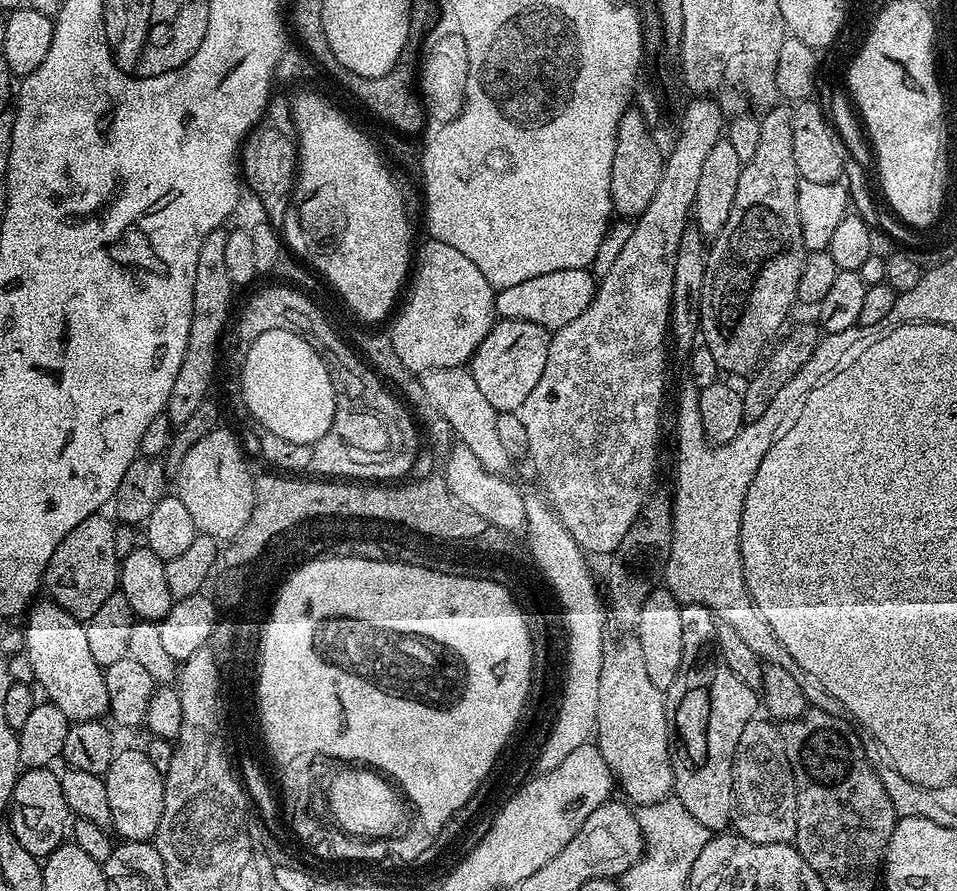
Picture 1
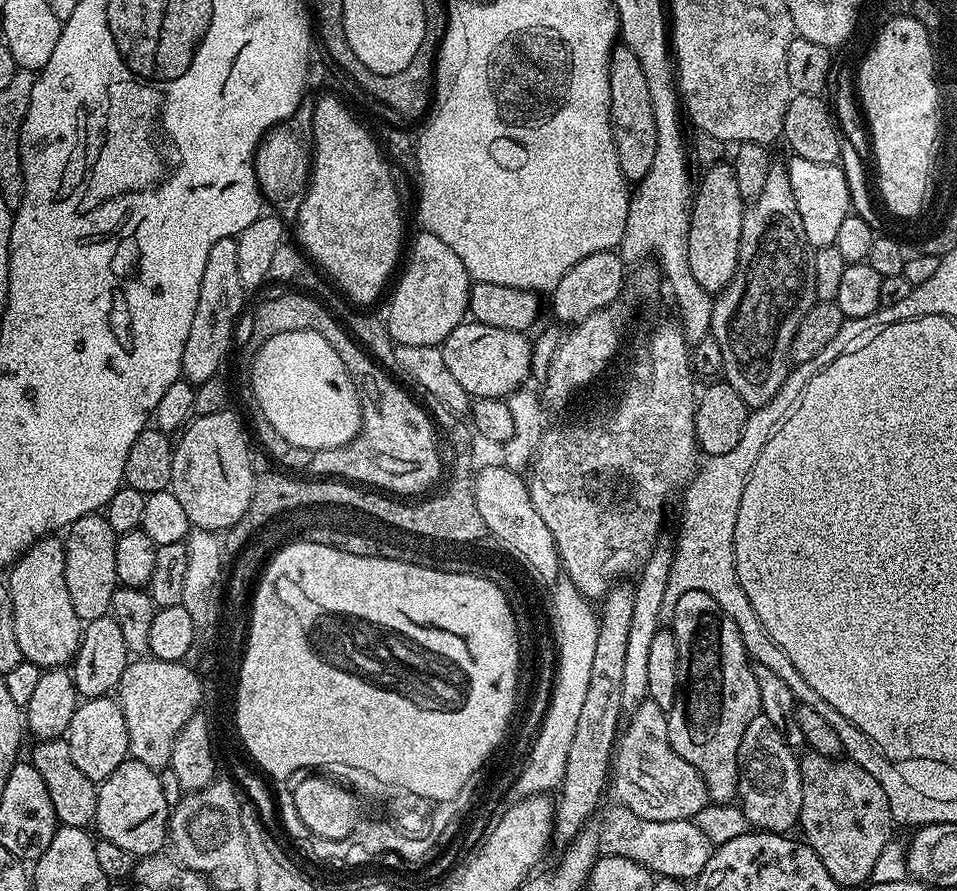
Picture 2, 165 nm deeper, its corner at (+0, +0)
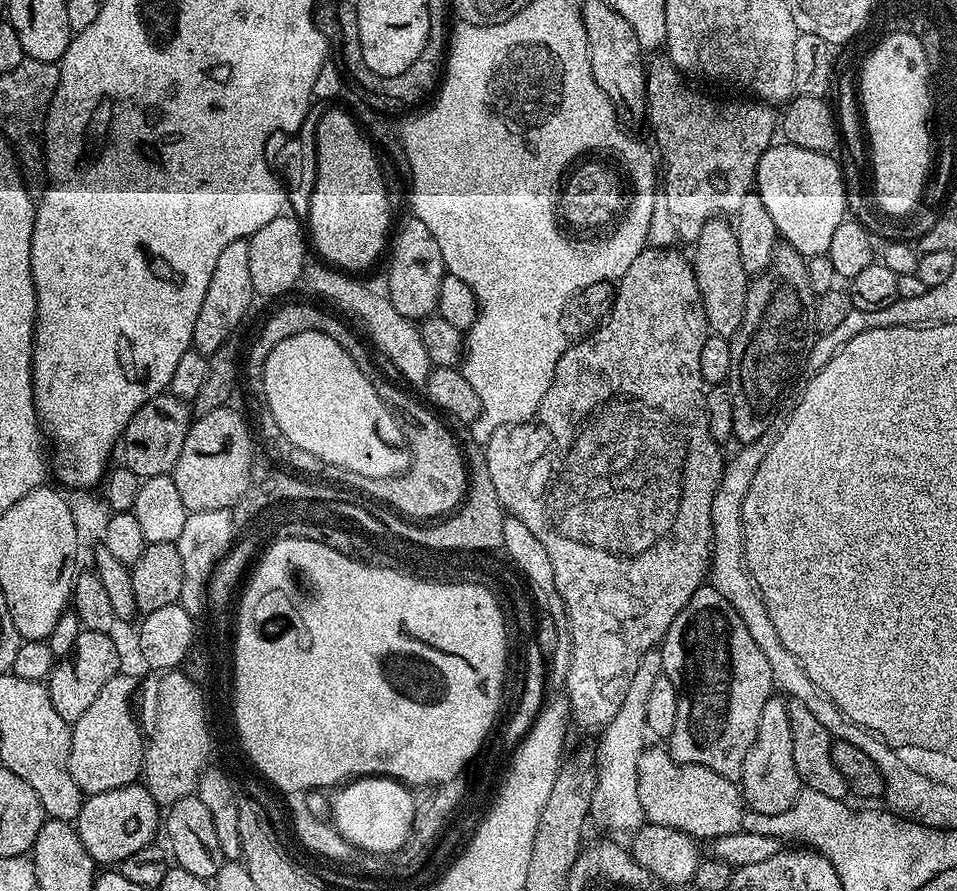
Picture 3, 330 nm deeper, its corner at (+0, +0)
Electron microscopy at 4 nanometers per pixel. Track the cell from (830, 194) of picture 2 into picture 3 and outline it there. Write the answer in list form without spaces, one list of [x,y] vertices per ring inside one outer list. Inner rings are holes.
[[[776,142],[764,151],[756,167],[754,192],[770,212],[779,239],[805,258],[828,253],[834,230],[846,219],[848,196],[844,193],[844,176],[836,158],[827,152],[802,150],[802,146]]]

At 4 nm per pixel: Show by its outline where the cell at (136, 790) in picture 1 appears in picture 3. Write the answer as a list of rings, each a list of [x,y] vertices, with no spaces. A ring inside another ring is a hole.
[[[143,783],[127,784],[118,790],[106,790],[85,799],[74,827],[86,854],[100,866],[116,866],[153,843],[162,828],[162,808],[154,802]]]

